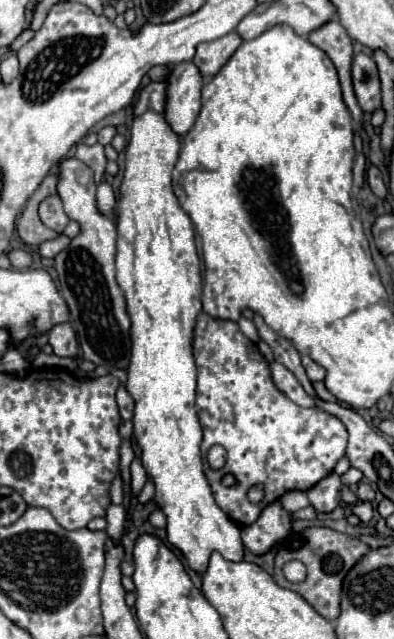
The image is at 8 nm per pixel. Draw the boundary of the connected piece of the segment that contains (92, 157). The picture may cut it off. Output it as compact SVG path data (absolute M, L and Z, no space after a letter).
M79 144L77 146L77 158L81 162L85 162L95 172L95 184L99 184L105 176L105 164L107 164L107 158L103 154L103 146L101 144L95 144L95 146Z

